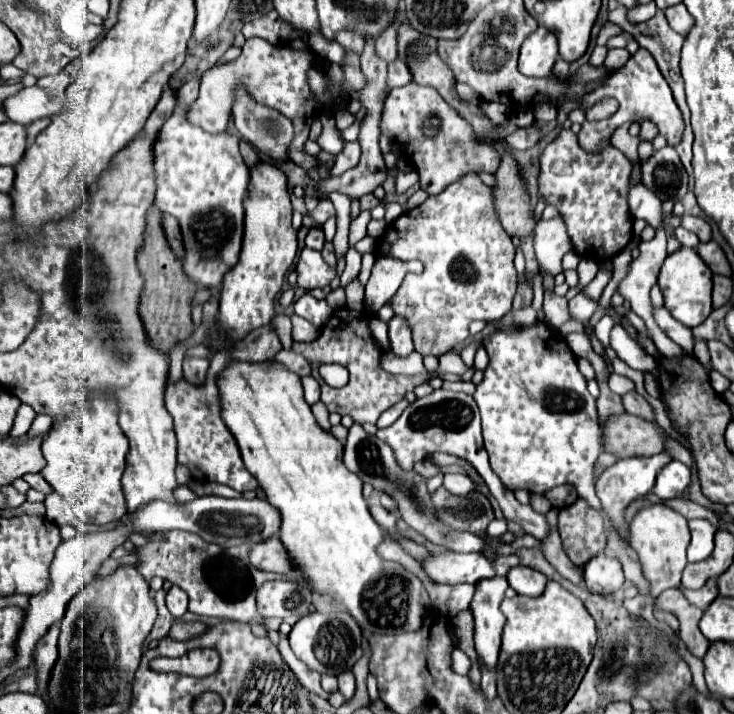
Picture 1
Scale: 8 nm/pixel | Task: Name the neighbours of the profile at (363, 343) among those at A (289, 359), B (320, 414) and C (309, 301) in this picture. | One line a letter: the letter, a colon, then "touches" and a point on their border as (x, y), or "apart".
A: touches (304, 358)
B: touches (325, 406)
C: touches (327, 320)

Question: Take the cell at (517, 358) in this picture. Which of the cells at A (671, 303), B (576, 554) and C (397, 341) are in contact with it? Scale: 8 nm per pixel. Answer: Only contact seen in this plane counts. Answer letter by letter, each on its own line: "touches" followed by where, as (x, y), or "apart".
A: apart
B: touches (589, 504)
C: apart

